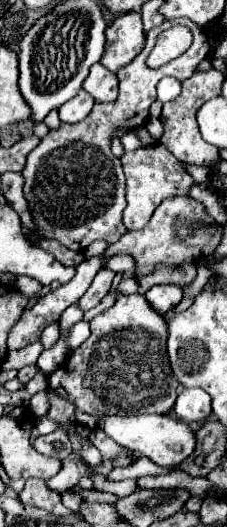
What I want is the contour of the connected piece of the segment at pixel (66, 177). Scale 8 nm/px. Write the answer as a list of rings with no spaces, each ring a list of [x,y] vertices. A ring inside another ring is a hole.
[[[169,19],[147,33],[145,49],[125,67],[117,71],[119,77],[119,97],[113,103],[95,103],[91,113],[75,123],[63,123],[59,129],[49,131],[41,143],[29,153],[27,165],[23,169],[25,179],[25,199],[29,201],[31,215],[35,217],[37,229],[43,237],[57,239],[71,251],[85,251],[93,241],[101,239],[109,245],[117,243],[127,231],[121,213],[125,209],[125,175],[121,161],[111,153],[111,139],[119,129],[137,129],[145,125],[149,117],[149,107],[155,101],[155,87],[163,77],[175,77],[179,81],[189,79],[195,67],[207,57],[209,41],[201,27],[189,23],[189,19]],[[187,25],[193,33],[193,45],[175,61],[161,69],[149,69],[145,59],[157,41],[157,35],[165,27]],[[67,223],[67,225],[61,225]]]

